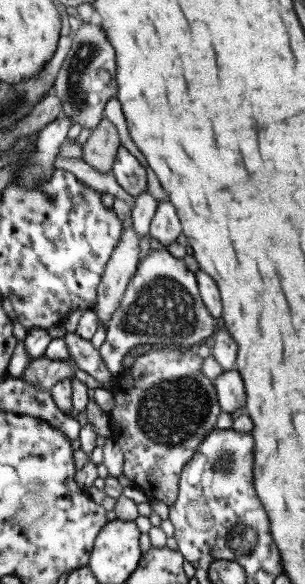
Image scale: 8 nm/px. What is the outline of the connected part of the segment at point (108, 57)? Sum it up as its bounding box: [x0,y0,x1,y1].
[51,23,116,130]

